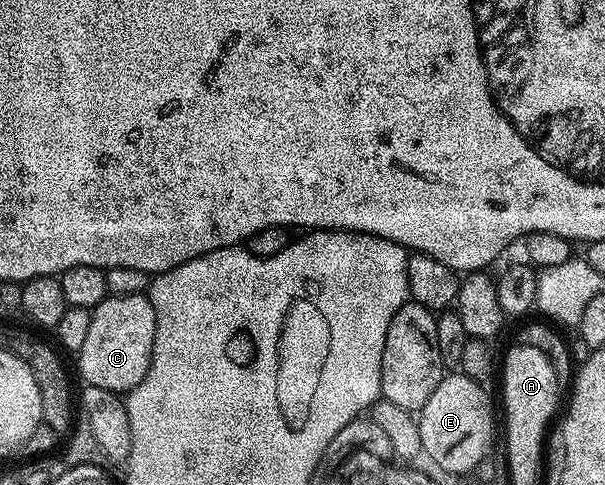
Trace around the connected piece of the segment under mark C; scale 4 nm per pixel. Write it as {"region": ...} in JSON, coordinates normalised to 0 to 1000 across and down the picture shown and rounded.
{"region":[[[190,606],[175,610],[150,641],[150,676],[137,718],[126,724],[134,788],[157,800],[177,800],[187,812],[205,814],[221,804],[243,775],[256,709],[256,635],[240,606]]]}

